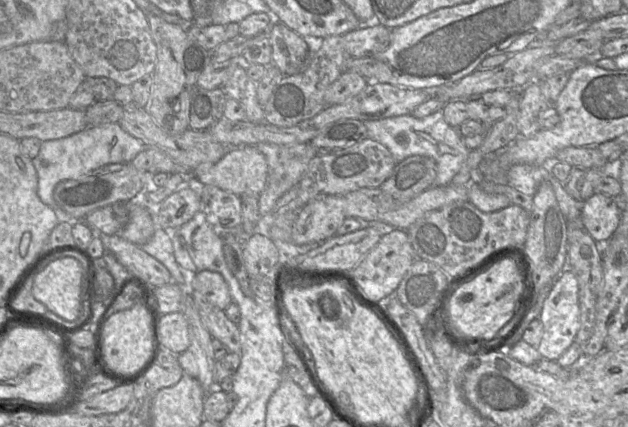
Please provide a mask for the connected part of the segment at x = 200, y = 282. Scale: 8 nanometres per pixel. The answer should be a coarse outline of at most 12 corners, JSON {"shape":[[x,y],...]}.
{"shape":[[217,272],[195,273],[192,291],[222,310],[232,303]]}

